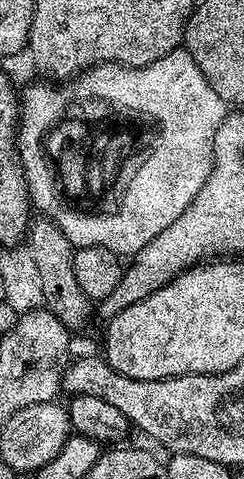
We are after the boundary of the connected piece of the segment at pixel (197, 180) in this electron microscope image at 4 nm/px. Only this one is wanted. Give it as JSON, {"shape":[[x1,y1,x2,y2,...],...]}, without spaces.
{"shape":[[183,47,141,68,125,64,96,64,75,79,80,83,80,92,100,92,100,96,108,96,108,100,116,100,116,104,144,108,144,112,160,116,160,120,164,120,164,140,160,140,156,156,144,164,144,172,132,180,132,192,128,192,128,200,124,200,118,217,84,219,84,216,72,215,57,200,47,164,40,156,39,143,40,135,43,135,42,126,47,120,56,118,56,100,64,104,64,96,56,96,56,92,52,92,52,82,32,84,25,92,23,89,20,96,18,125,20,161,32,206,43,219,62,230,76,248,105,248,121,258,131,258,146,246,146,242,150,242,150,238,158,238,158,234,162,234,162,230,166,230,166,226,170,226,170,222,174,222,174,218,194,202,194,194,202,190,212,169,214,134,218,134,218,126,222,126,226,105,218,94,214,94,210,82,202,78,202,70,198,70,194,58,190,58]]}

